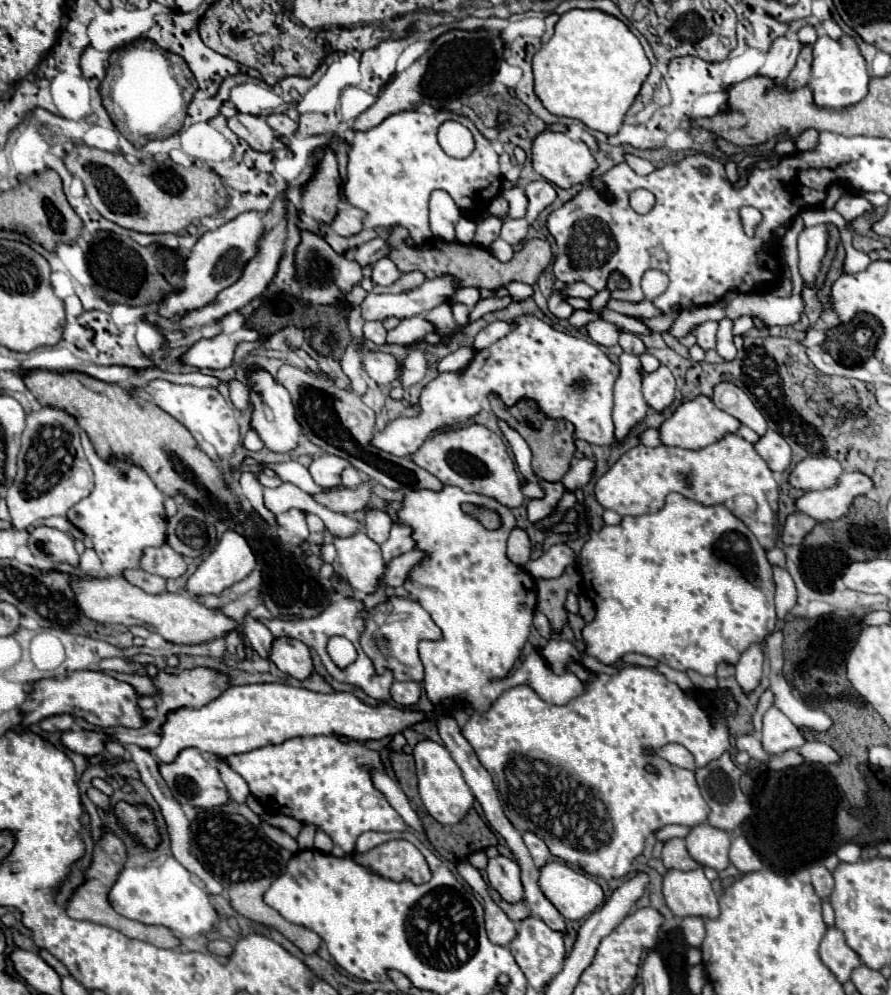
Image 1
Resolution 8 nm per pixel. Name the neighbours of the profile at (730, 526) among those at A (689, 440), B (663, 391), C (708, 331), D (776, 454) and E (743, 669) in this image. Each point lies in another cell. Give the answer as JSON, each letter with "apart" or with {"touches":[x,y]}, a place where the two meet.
{"A":"apart","B":"apart","C":"apart","D":"apart","E":{"touches":[747,650]}}

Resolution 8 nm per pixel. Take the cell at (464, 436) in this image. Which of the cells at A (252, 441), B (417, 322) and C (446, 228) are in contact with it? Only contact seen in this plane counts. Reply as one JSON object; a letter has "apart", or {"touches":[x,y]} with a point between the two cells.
{"A":"apart","B":"apart","C":"apart"}

